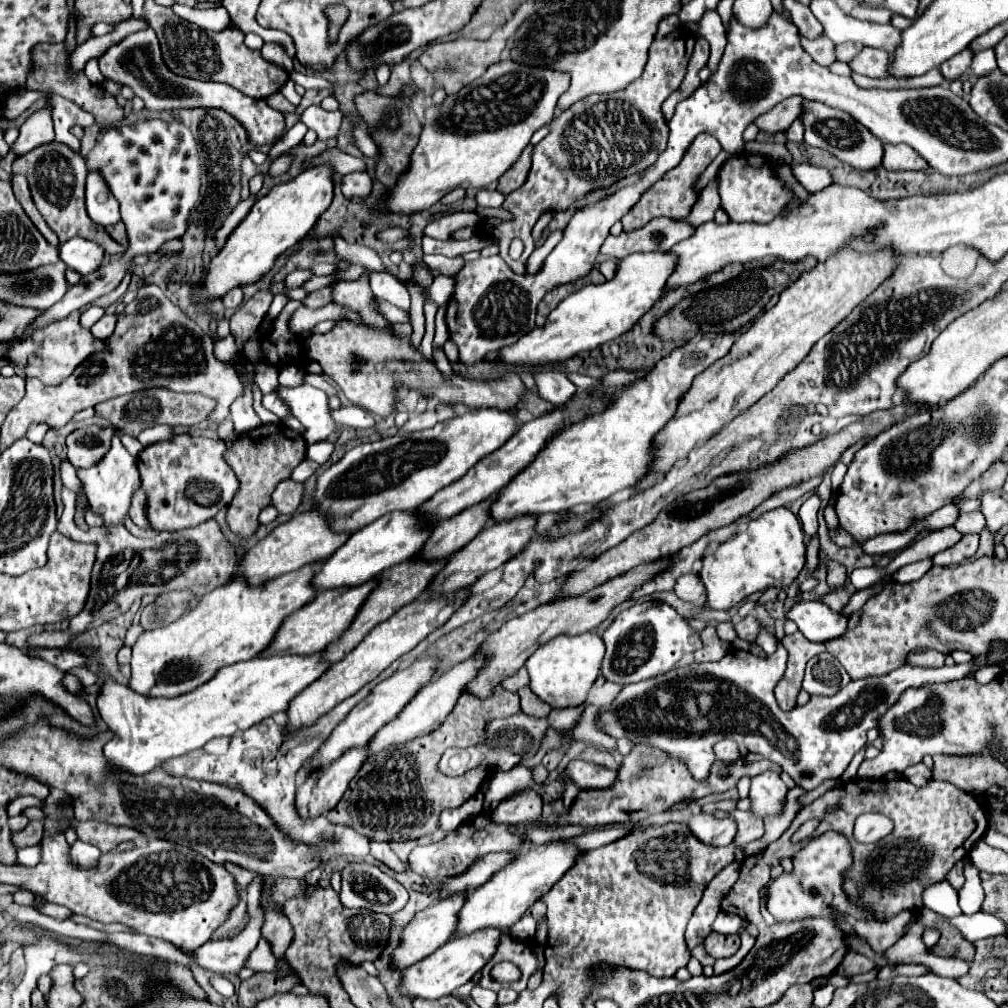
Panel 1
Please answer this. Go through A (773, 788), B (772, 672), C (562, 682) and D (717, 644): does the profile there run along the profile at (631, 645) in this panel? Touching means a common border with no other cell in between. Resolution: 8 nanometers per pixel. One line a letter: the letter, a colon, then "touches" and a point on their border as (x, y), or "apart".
A: apart
B: touches (647, 679)
C: touches (603, 654)
D: touches (699, 647)

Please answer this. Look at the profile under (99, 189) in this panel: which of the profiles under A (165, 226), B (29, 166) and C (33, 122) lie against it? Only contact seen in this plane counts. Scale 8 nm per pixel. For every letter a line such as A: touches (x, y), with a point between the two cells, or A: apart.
A: touches (109, 190)
B: touches (85, 205)
C: apart

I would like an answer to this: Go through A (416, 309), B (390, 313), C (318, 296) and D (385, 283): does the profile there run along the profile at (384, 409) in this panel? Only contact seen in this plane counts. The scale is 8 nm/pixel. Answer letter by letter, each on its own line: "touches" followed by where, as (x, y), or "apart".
A: touches (412, 344)
B: touches (380, 312)
C: touches (332, 294)
D: touches (370, 286)

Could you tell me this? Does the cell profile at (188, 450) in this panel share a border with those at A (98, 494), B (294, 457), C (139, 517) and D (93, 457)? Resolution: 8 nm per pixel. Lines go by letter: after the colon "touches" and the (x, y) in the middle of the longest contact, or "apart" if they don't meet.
A: touches (138, 471)
B: touches (234, 474)
C: touches (147, 507)
D: apart

